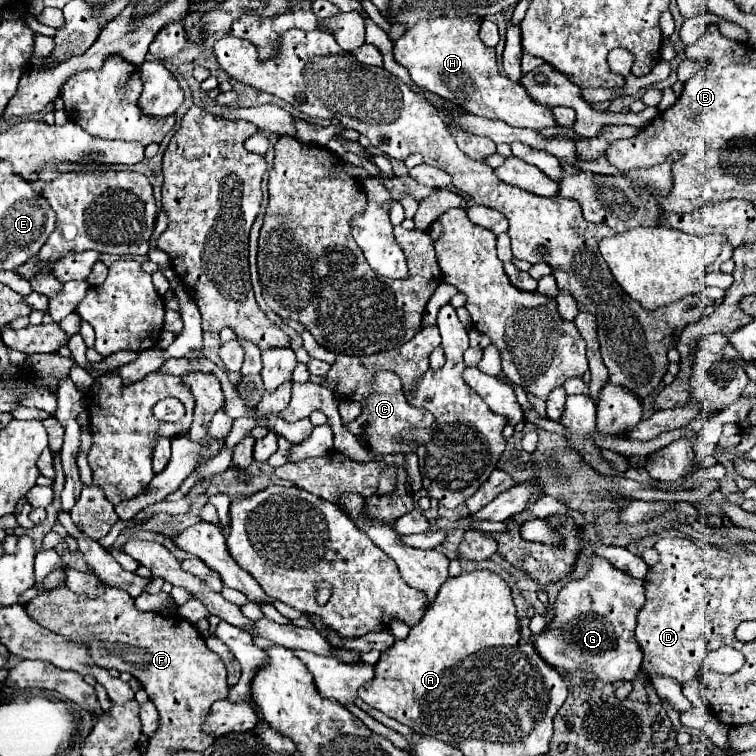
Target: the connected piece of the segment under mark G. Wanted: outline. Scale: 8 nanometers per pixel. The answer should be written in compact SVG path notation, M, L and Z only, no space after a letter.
M593 555L587 567L585 577L565 583L557 593L555 617L549 629L535 637L533 647L553 669L593 673L605 683L631 681L643 661L635 641L635 615L645 603L643 581L619 571L599 555Z

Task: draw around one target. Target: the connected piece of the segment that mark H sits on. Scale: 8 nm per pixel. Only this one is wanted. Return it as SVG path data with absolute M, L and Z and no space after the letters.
M479 15L467 17L437 17L419 21L415 27L407 29L401 39L393 45L393 55L399 65L403 65L415 85L463 107L467 113L499 119L511 127L529 129L557 129L557 121L549 107L535 103L525 87L509 81L497 69L495 49L487 47L479 39L481 27Z

